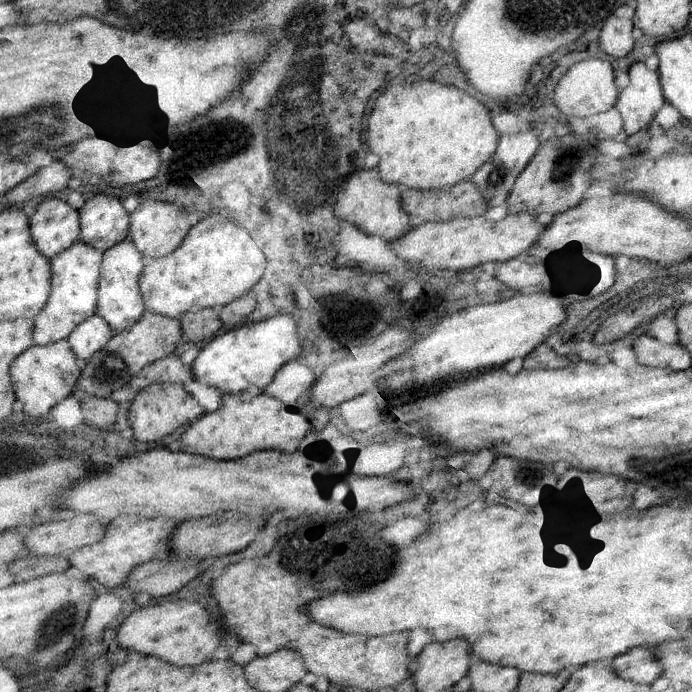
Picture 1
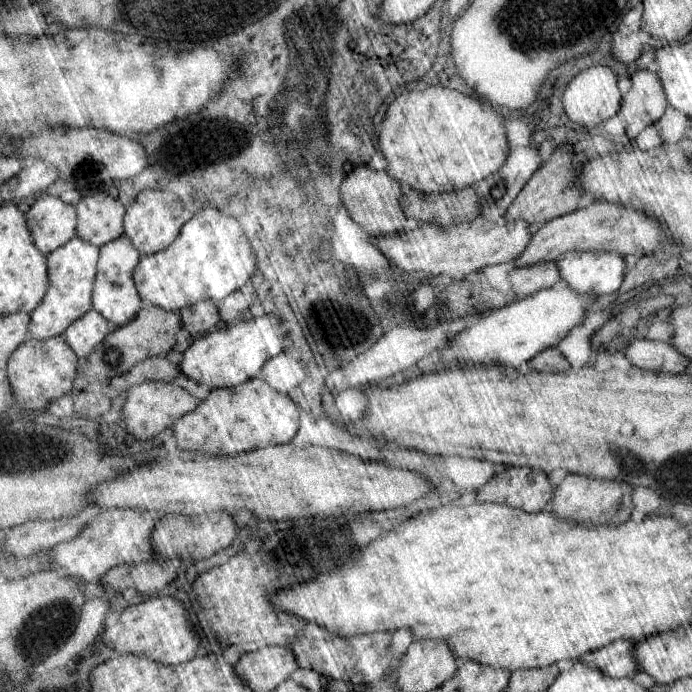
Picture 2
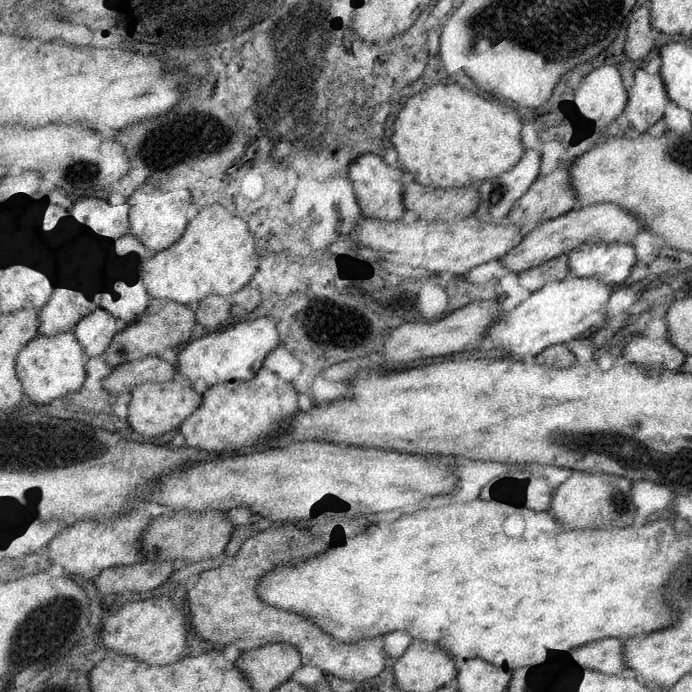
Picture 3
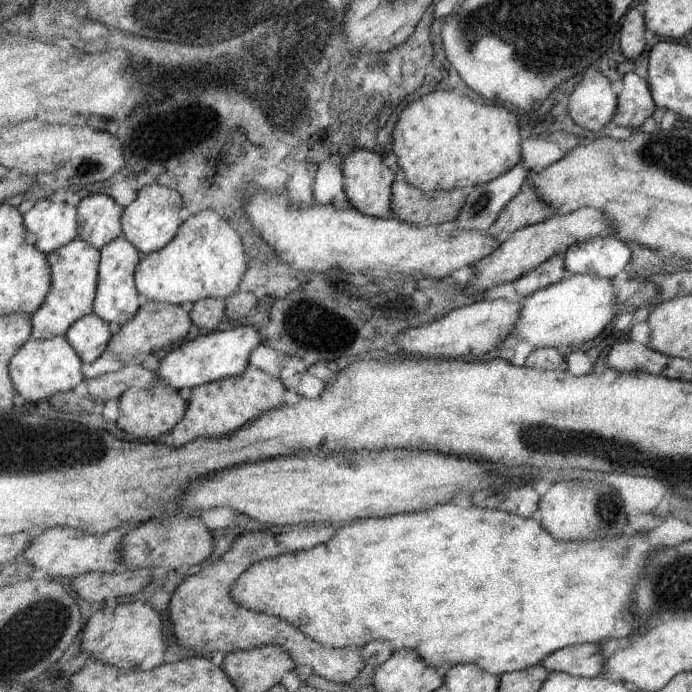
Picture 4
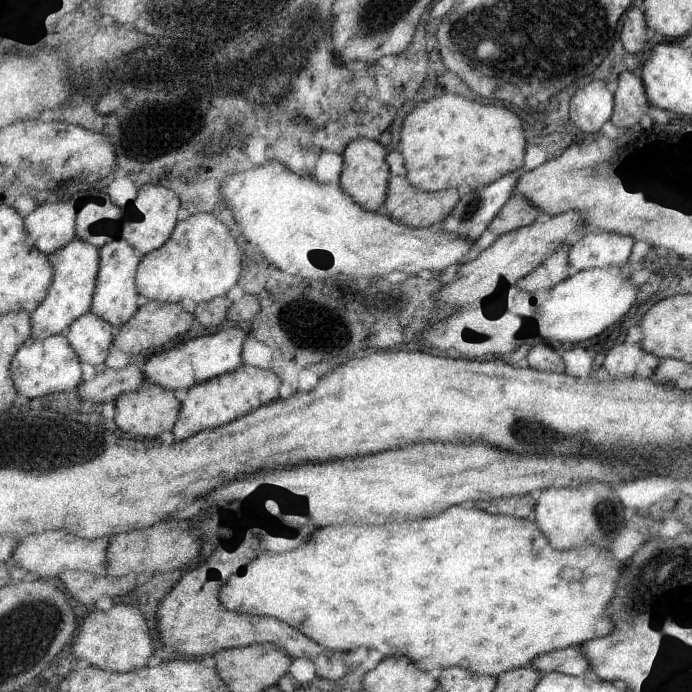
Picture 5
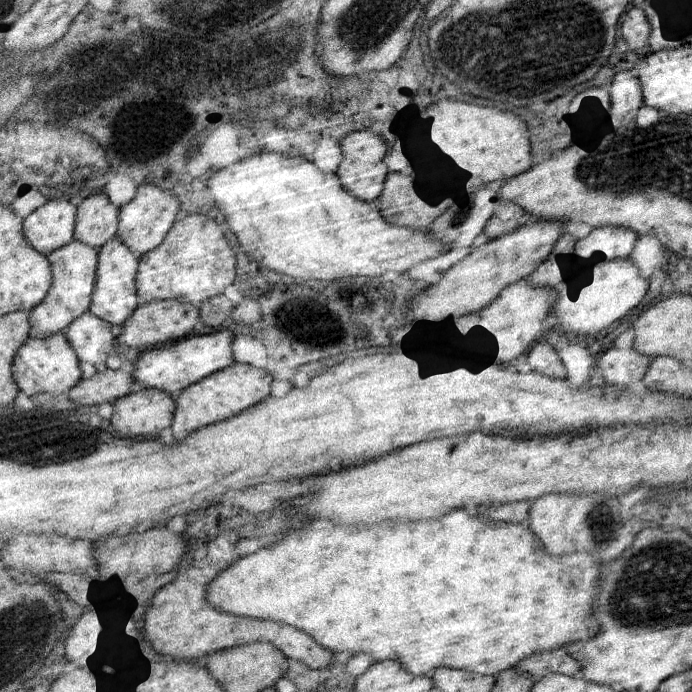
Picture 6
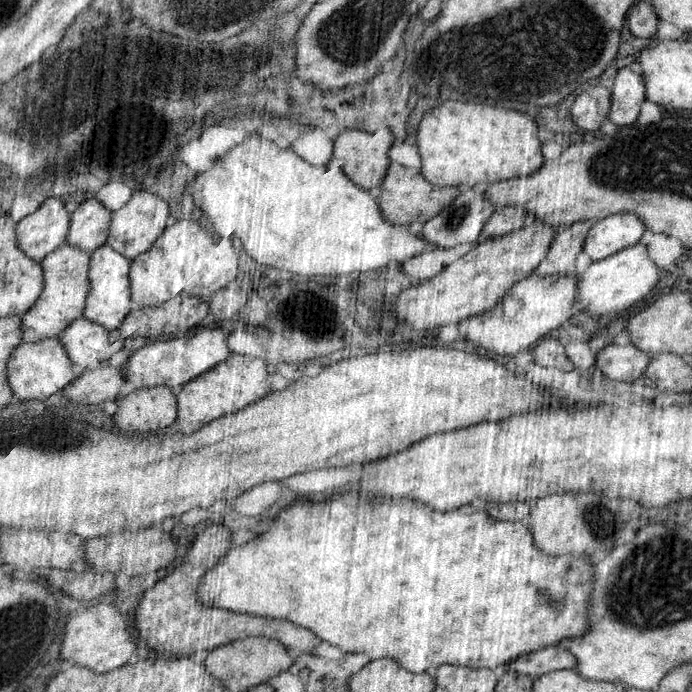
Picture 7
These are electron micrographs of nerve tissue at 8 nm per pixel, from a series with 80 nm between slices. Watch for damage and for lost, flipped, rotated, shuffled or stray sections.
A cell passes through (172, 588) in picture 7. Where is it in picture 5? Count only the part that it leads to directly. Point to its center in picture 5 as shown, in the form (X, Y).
(191, 619)

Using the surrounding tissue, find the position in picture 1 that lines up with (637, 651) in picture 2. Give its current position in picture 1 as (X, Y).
(642, 656)

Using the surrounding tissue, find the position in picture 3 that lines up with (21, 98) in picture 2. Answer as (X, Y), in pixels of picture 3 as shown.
(14, 101)

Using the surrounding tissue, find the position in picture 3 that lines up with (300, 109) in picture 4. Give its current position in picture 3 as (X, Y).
(293, 112)

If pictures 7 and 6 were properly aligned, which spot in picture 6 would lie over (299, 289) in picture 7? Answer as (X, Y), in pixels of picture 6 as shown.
(293, 294)

